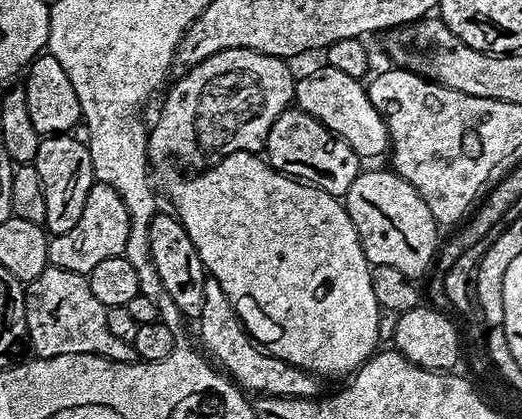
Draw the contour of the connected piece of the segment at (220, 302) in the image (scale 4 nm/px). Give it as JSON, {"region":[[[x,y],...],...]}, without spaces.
{"region":[[[205,278],[202,313],[198,326],[200,326],[200,339],[204,342],[203,350],[223,368],[228,378],[245,392],[256,395],[277,395],[291,399],[311,399],[317,394],[317,376],[269,355],[265,348],[254,342],[252,336],[245,331],[240,318],[236,316],[236,310],[232,307],[231,301],[226,297],[217,279]]]}

